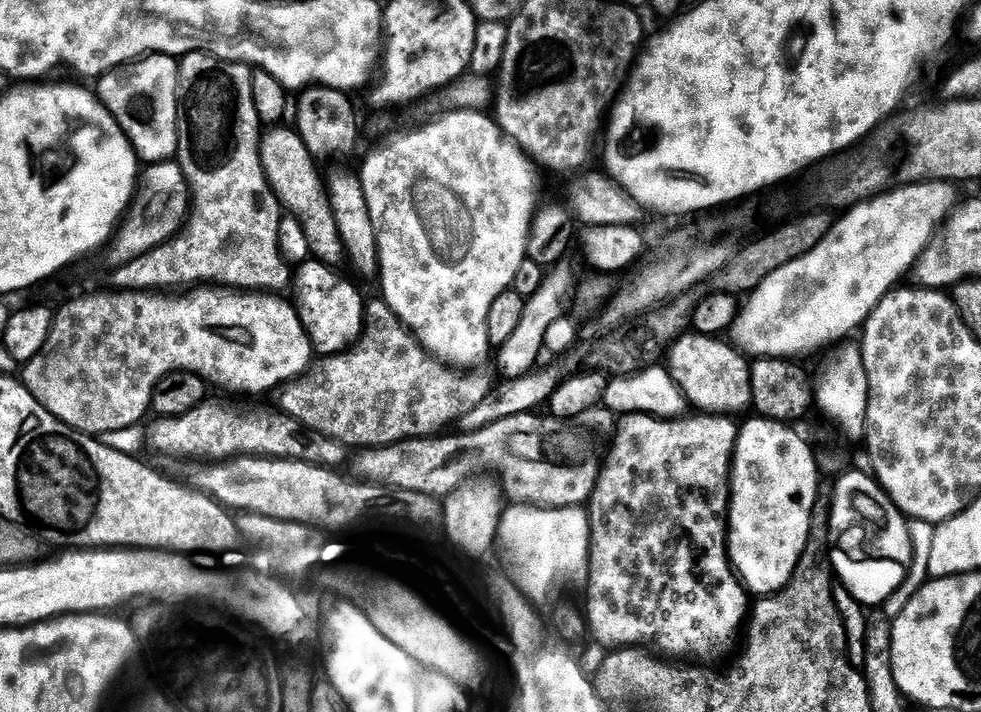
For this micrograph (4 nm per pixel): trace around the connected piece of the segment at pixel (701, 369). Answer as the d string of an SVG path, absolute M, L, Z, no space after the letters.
M695 330L689 336L676 336L668 349L666 367L684 392L685 401L704 414L737 414L752 408L749 357L739 347L723 344L723 339L704 336Z

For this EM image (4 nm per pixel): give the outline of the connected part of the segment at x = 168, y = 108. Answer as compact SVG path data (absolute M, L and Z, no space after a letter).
M153 54L131 64L115 68L99 77L100 101L128 135L136 155L144 162L172 160L178 146L178 94L180 93L180 60L175 56Z

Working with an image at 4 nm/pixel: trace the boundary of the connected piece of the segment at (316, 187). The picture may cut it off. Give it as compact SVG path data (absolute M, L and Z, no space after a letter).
M272 126L263 133L260 141L262 170L281 205L287 211L289 208L304 223L304 240L312 251L309 253L324 264L339 265L339 260L345 259L344 243L338 234L338 222L334 218L332 197L326 180L320 177L321 165L310 154L310 150L306 150L306 142L302 142L295 127L284 127Z

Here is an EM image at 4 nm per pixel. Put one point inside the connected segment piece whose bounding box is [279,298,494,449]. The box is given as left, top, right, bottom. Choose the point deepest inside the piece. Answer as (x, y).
(389, 388)

